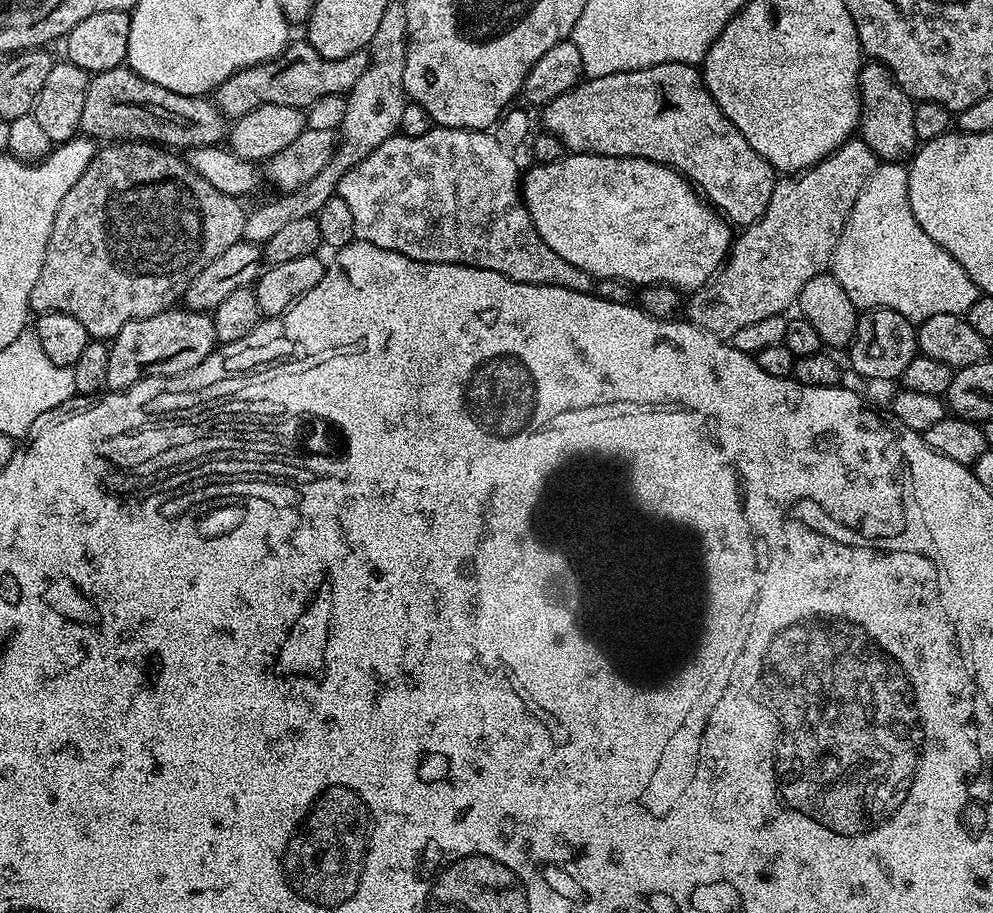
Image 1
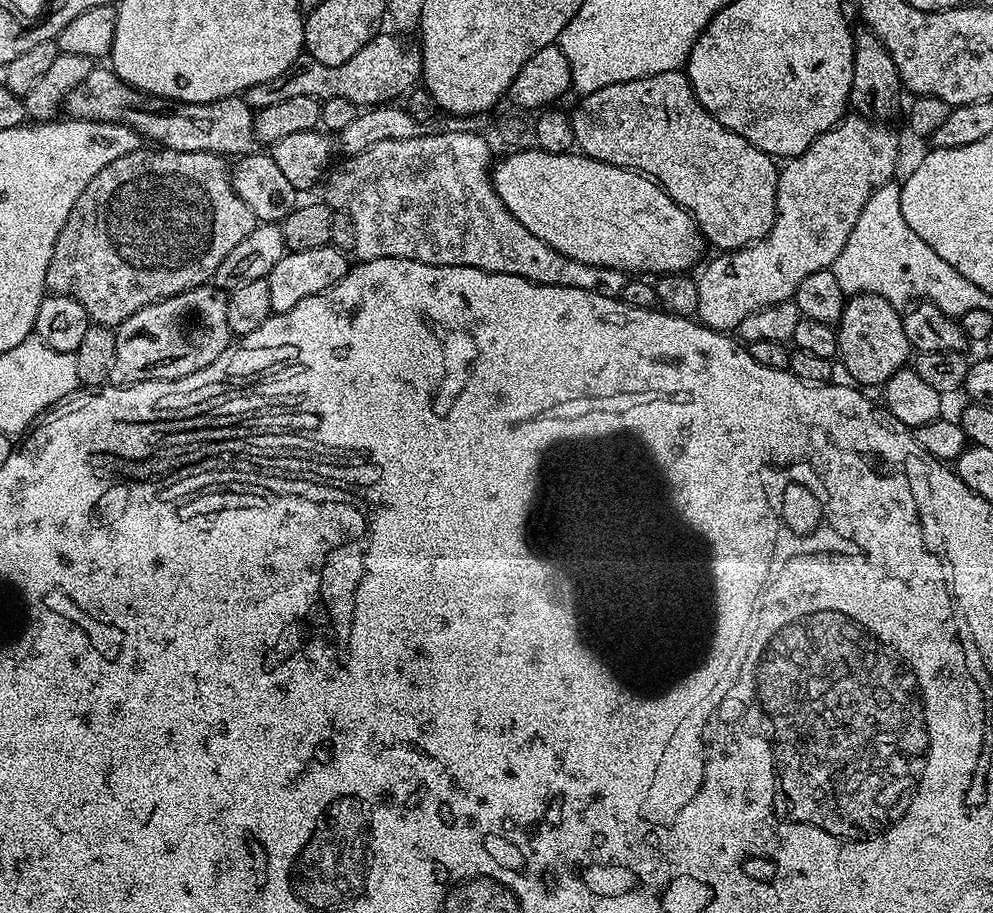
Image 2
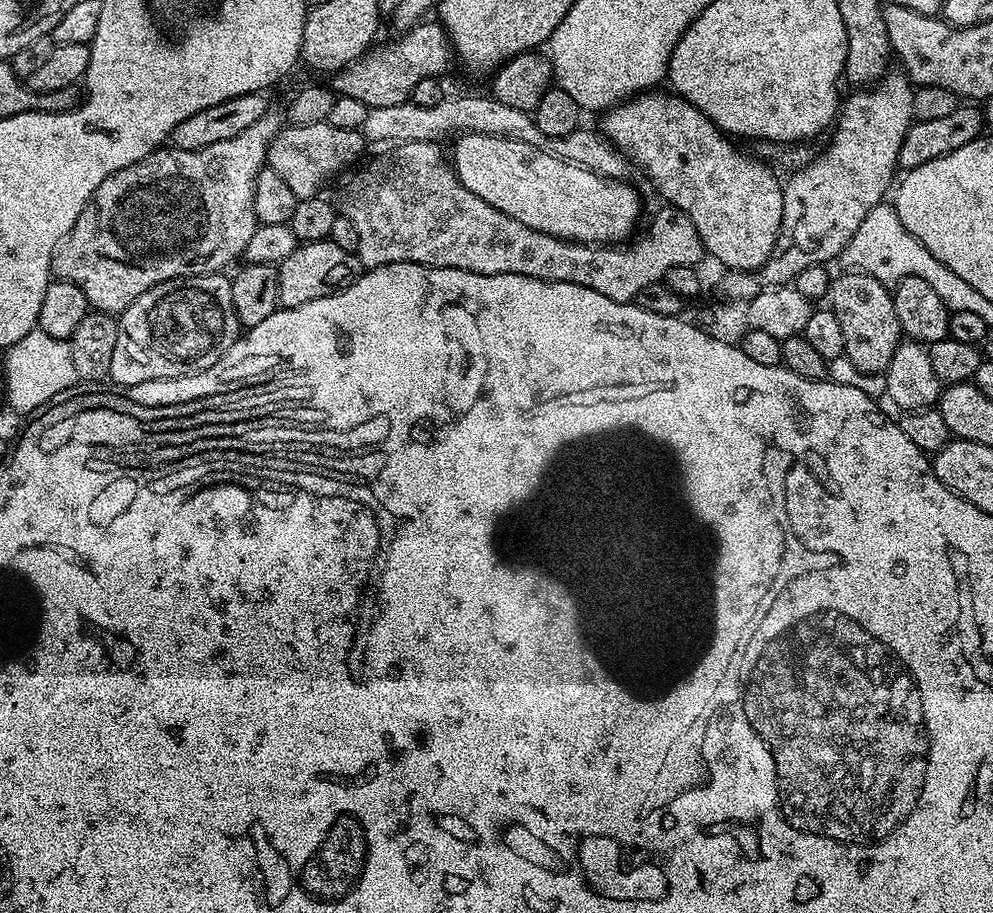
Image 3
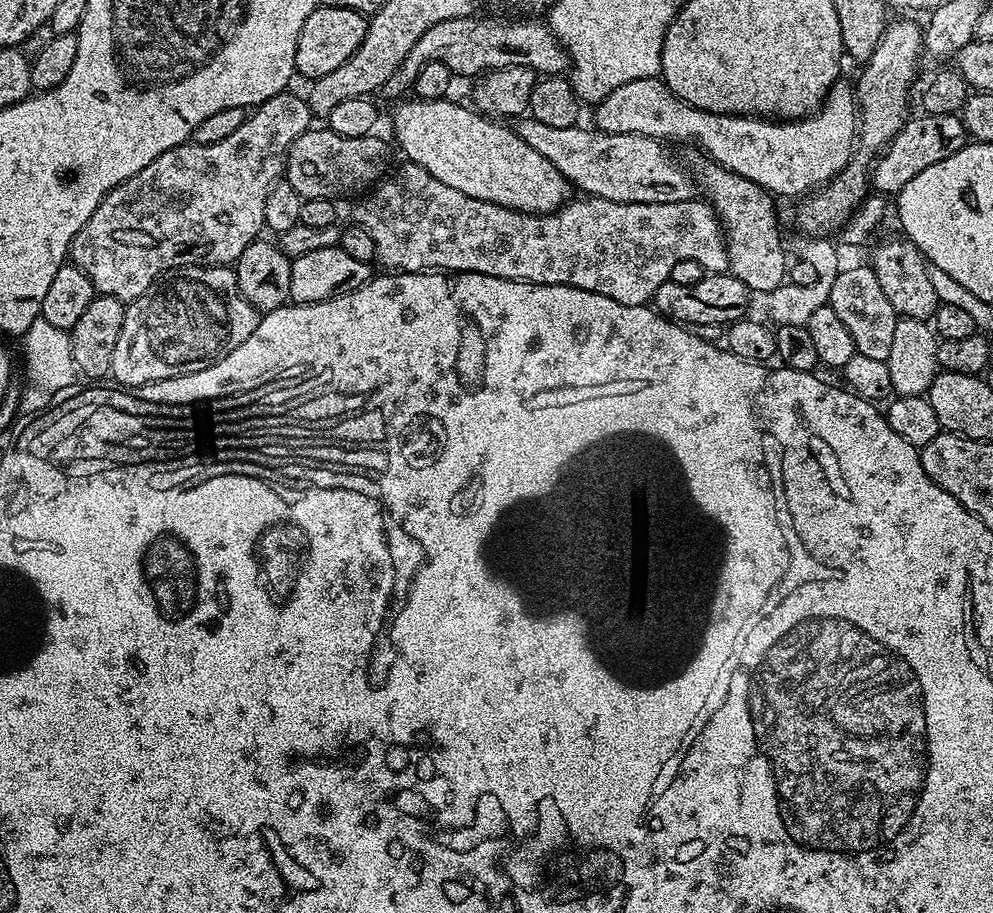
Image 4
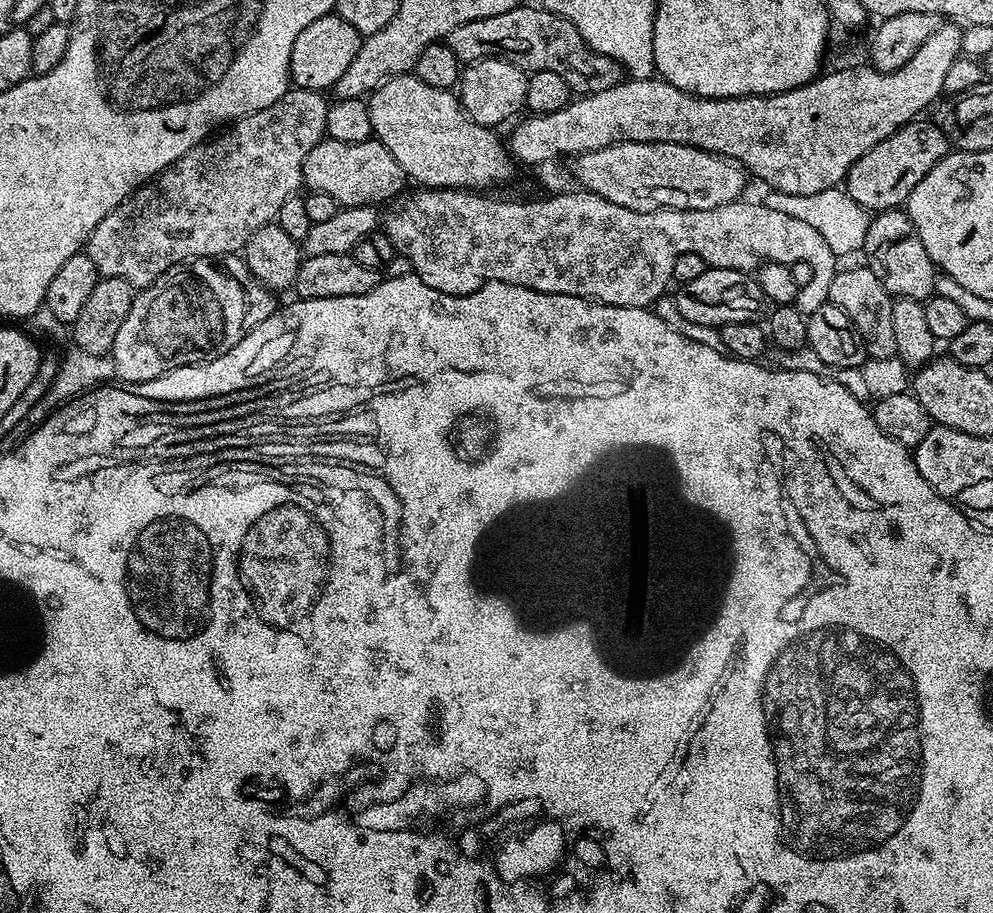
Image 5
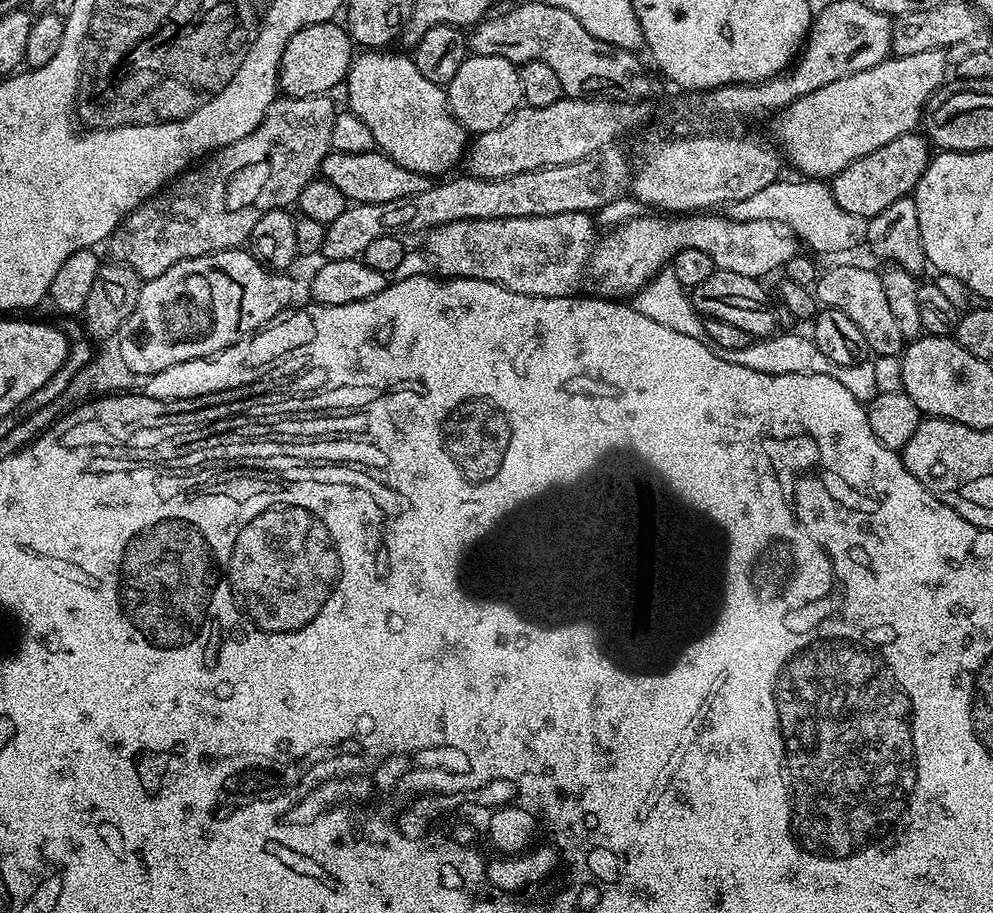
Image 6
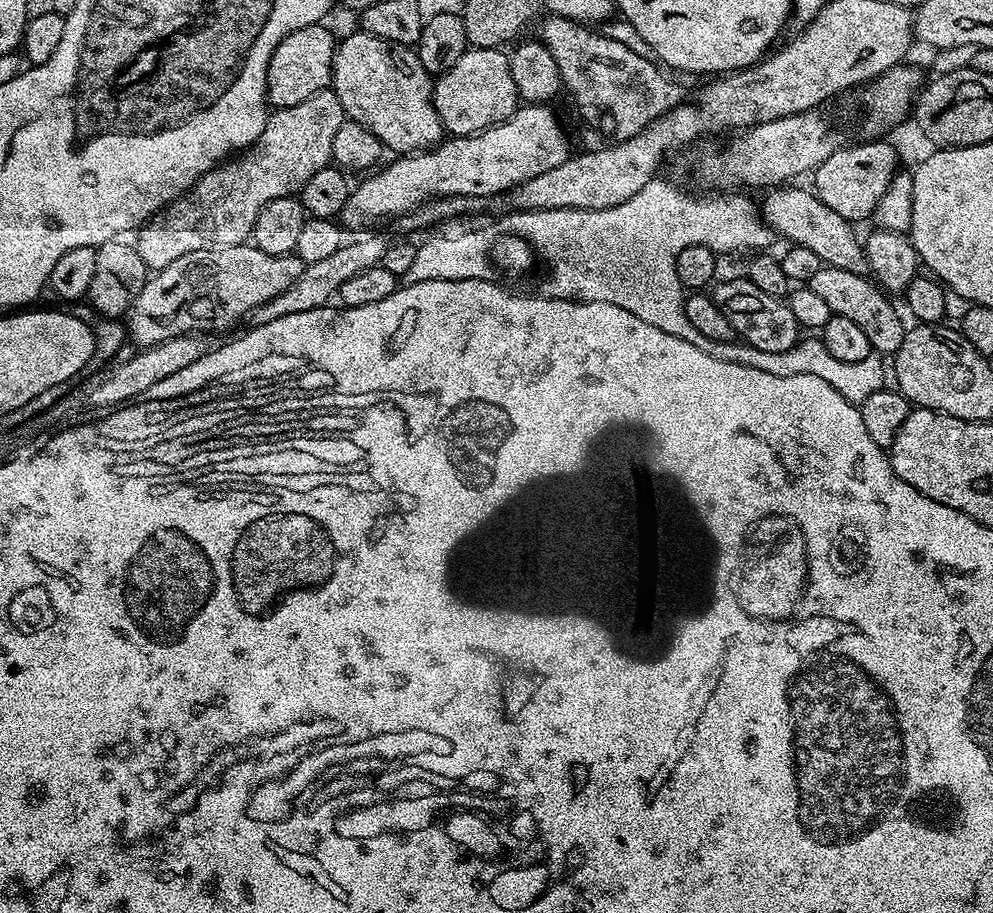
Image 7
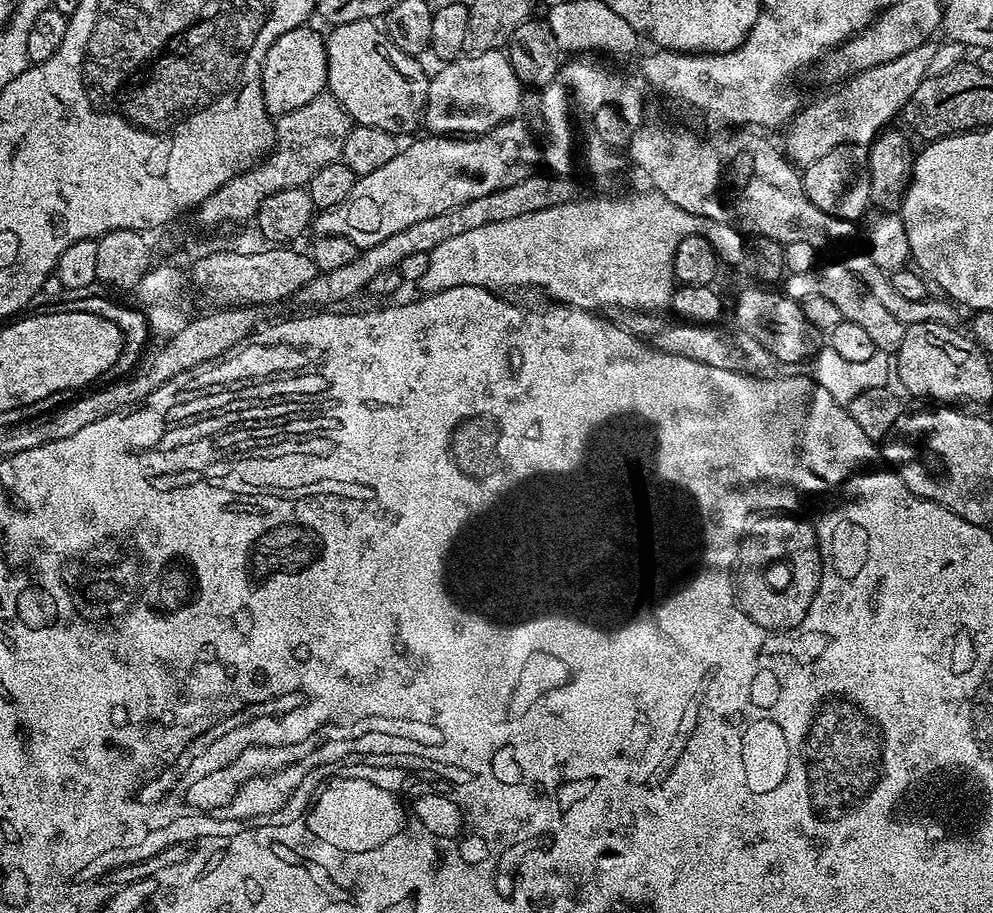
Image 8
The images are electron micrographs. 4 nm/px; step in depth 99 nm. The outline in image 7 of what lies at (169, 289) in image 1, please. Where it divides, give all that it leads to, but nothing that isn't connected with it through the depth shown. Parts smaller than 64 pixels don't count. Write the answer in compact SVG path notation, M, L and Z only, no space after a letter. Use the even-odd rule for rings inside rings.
M332 90L314 94L293 108L275 109L251 148L211 168L191 192L165 204L135 233L138 258L146 262L149 270L159 270L198 250L245 243L266 202L296 196L318 170L329 167L334 134L344 119L342 102Z

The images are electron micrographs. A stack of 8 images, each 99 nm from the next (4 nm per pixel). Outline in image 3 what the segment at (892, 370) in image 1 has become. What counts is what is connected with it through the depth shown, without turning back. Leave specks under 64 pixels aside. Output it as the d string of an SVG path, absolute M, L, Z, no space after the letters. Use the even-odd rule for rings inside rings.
M855 270L841 271L841 276L831 281L826 297L832 312L842 325L842 342L844 343L844 355L848 356L850 362L862 372L885 373L890 366L890 358L894 358L894 350L902 343L902 333L898 314L894 314L894 302L891 291L874 277L864 272Z

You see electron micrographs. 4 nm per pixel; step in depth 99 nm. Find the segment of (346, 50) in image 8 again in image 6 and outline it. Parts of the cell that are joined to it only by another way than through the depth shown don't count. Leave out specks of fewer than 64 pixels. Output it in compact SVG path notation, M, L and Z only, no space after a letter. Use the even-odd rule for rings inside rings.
M364 50L353 59L346 81L347 107L370 126L376 148L398 166L433 178L443 177L465 159L469 133L448 109L447 91L430 78L422 78L411 55L392 51Z

